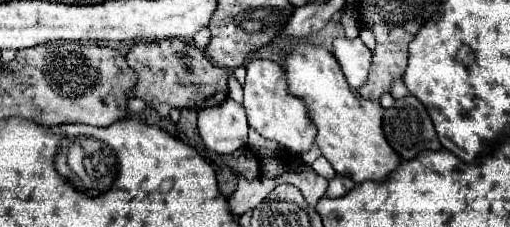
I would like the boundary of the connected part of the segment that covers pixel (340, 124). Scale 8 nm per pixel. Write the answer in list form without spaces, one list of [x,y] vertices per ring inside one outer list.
[[[310,43],[296,45],[290,53],[286,53],[284,71],[288,81],[288,93],[300,97],[306,103],[308,115],[318,129],[316,145],[338,175],[348,175],[356,183],[362,183],[380,181],[394,171],[394,167],[400,163],[400,157],[384,137],[380,125],[380,103],[360,99],[360,95],[350,89],[338,61],[326,47]]]

